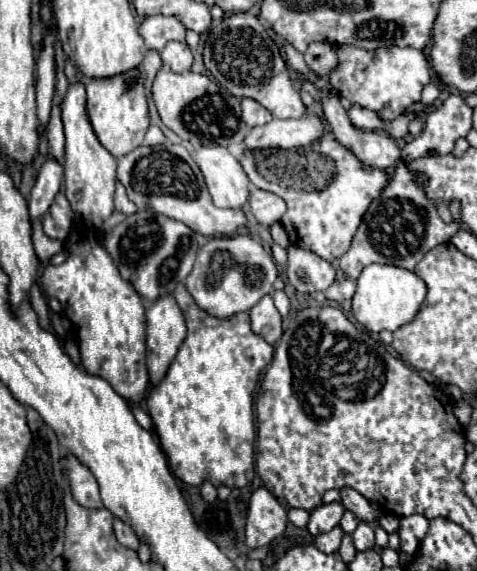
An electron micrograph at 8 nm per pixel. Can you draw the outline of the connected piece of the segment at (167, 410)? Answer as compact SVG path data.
M179 283L173 291L185 321L187 321L187 337L179 347L175 359L171 361L165 377L149 389L147 395L147 411L153 419L155 431L159 435L159 445L167 455L169 467L177 479L187 485L201 485L203 481L211 481L215 487L227 485L231 489L245 487L253 475L253 443L255 443L255 421L253 421L253 391L257 387L261 371L273 357L273 347L263 341L263 337L255 335L249 325L249 315L239 313L231 319L217 319L199 309L185 289Z

